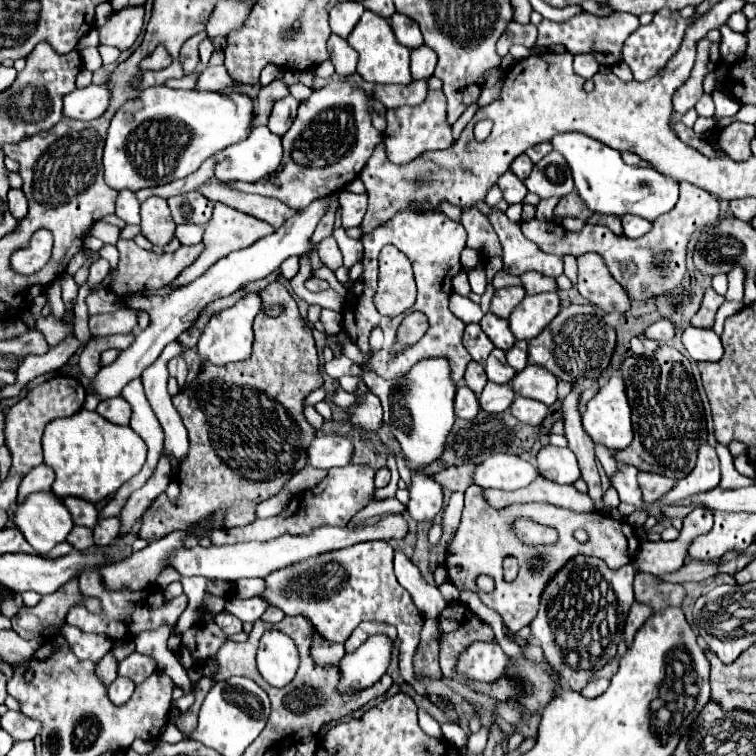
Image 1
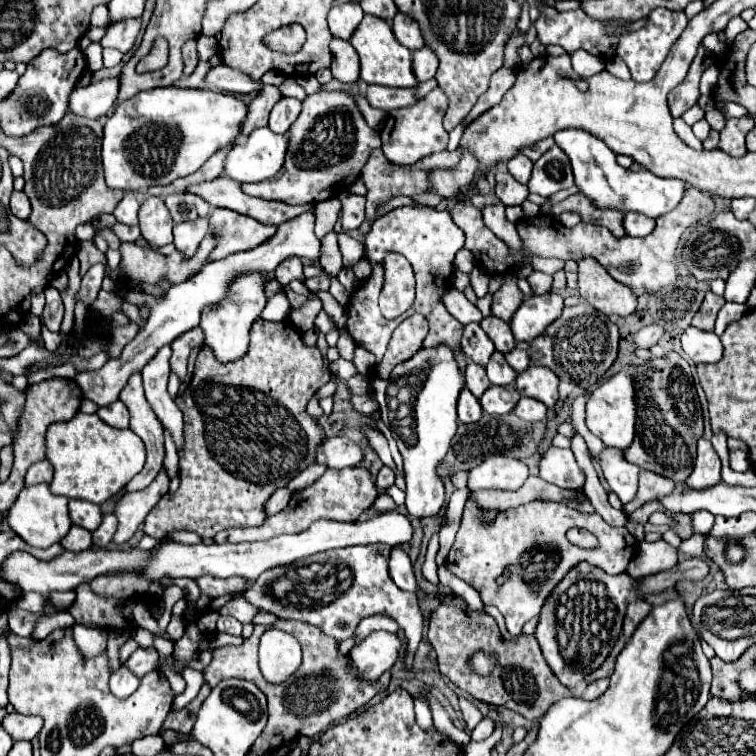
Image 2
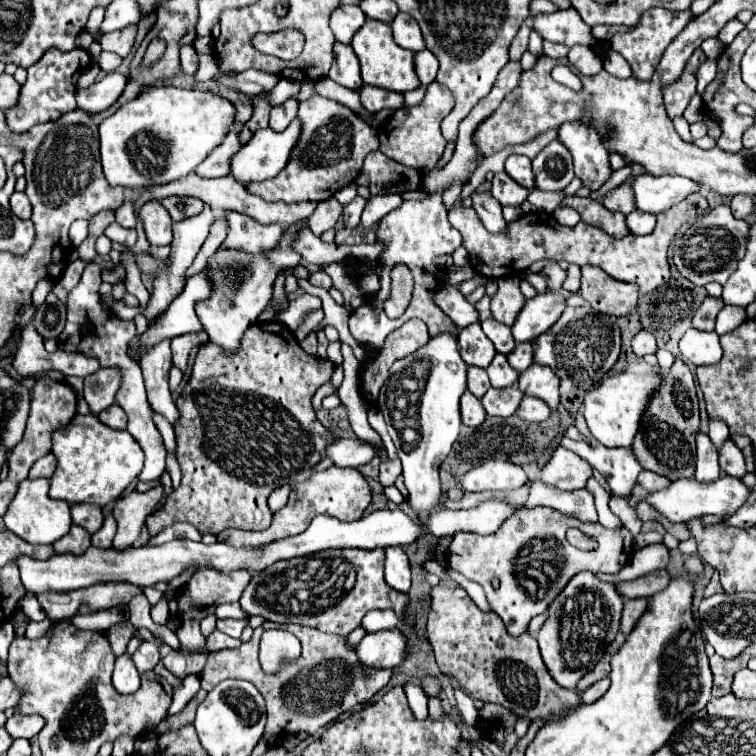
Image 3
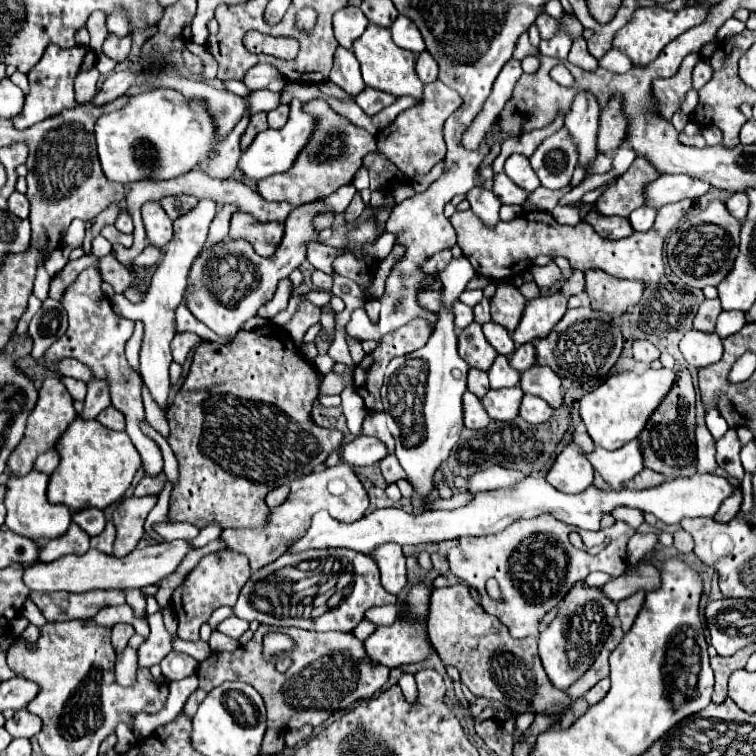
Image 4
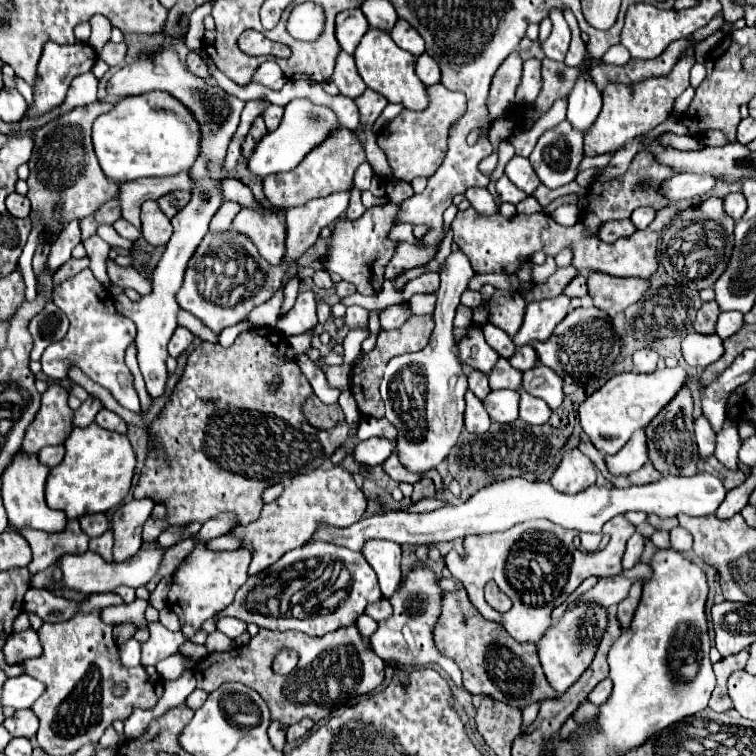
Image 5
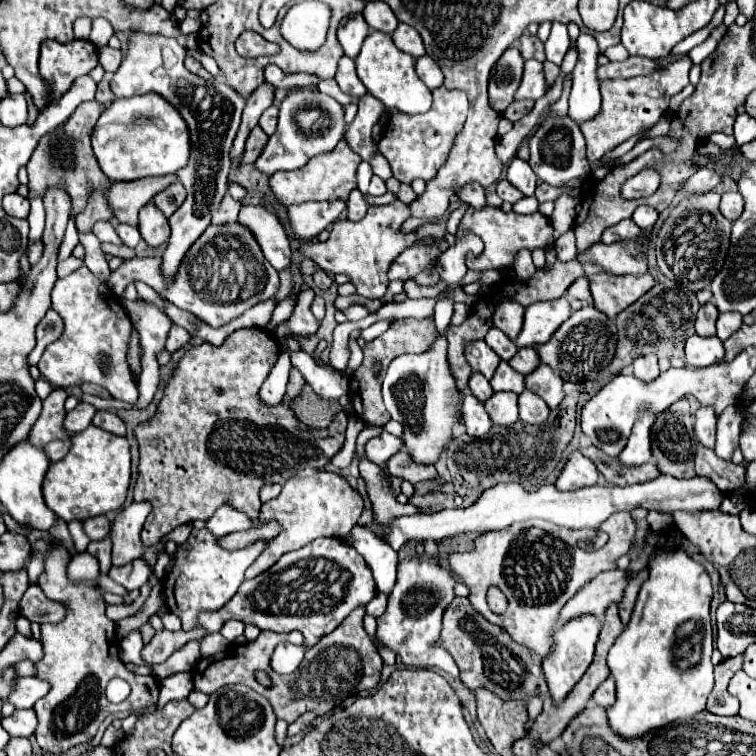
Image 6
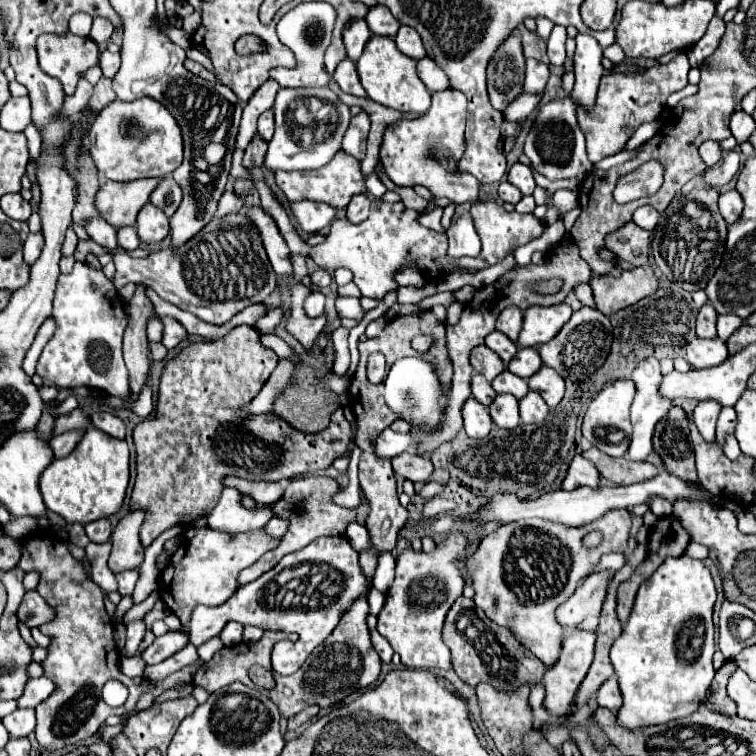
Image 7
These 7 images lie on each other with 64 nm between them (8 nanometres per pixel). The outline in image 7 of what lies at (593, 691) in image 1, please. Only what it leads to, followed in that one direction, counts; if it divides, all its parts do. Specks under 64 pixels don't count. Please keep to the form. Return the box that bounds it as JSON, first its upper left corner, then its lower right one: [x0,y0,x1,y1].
[598,676,622,712]

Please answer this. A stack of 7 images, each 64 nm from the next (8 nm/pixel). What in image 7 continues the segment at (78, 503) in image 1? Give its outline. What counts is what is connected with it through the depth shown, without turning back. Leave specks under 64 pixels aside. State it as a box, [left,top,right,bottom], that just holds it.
[86,518,112,542]

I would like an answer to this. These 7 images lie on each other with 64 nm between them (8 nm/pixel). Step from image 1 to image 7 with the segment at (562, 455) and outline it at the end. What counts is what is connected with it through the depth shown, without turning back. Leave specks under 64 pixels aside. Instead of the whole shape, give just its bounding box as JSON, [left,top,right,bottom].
[562,456,598,490]

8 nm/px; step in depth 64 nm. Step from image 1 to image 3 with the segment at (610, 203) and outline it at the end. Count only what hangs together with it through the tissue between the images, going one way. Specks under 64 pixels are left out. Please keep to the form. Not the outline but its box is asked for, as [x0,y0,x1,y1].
[558,122,702,214]

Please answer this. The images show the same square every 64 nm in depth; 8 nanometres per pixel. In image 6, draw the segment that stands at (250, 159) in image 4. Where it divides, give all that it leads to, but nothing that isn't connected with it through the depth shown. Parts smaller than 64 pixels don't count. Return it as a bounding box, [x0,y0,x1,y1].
[256,90,346,176]

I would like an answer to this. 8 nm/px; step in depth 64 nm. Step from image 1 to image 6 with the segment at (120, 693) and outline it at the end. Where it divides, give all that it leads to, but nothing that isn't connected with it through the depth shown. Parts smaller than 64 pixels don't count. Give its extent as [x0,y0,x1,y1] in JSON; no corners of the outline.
[120,630,144,664]

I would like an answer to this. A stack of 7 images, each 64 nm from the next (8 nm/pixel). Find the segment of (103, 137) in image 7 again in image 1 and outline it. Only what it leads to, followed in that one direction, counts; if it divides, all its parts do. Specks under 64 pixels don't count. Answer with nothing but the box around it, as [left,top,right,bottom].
[104,86,254,192]

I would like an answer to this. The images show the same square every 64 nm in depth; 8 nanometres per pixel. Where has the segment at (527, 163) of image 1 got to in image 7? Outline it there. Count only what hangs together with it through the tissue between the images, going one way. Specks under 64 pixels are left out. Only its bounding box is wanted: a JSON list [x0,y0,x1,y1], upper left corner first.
[508,162,536,194]

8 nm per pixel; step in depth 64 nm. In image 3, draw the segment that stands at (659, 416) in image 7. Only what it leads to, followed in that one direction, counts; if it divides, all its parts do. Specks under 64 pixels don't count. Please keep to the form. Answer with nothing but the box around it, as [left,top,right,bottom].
[560,330,656,496]

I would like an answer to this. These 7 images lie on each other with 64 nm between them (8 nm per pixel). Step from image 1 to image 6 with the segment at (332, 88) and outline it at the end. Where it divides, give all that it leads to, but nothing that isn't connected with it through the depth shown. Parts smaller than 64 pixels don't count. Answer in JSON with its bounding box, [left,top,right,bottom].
[270,140,362,206]

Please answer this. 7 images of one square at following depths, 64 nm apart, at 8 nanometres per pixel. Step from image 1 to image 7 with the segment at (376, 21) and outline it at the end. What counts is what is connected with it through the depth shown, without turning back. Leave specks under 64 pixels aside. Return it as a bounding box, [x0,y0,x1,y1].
[356,36,430,114]

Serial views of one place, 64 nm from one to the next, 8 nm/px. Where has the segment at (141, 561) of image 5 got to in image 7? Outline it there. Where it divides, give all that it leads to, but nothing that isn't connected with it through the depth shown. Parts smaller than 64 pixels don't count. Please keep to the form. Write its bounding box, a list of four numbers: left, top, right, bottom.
[116,570,138,596]

